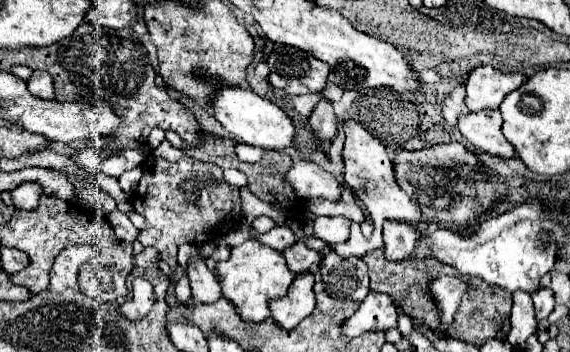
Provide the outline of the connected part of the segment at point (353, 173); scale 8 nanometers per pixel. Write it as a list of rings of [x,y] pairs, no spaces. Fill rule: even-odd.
[[[353,120],[343,122],[343,132],[345,132],[345,148],[343,148],[345,172],[343,172],[343,178],[353,188],[359,204],[363,208],[367,208],[367,212],[373,220],[374,230],[371,237],[360,237],[359,224],[352,223],[347,242],[331,245],[332,249],[340,256],[349,258],[350,256],[362,257],[371,250],[382,248],[383,222],[389,222],[389,220],[413,224],[413,228],[417,228],[417,232],[419,232],[417,242],[421,242],[429,230],[429,222],[423,220],[421,206],[415,200],[411,200],[409,194],[405,194],[405,190],[397,184],[397,178],[393,172],[393,160],[389,158],[387,148],[381,144],[381,140],[373,138],[361,124],[357,124]]]

